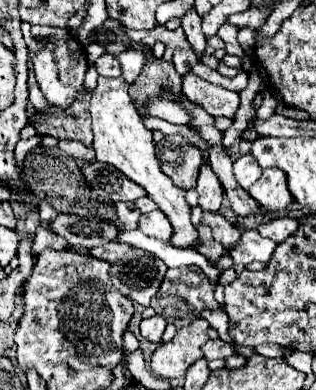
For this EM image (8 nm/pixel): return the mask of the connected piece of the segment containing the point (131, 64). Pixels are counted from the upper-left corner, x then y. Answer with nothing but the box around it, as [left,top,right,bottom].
[116,50,144,84]

